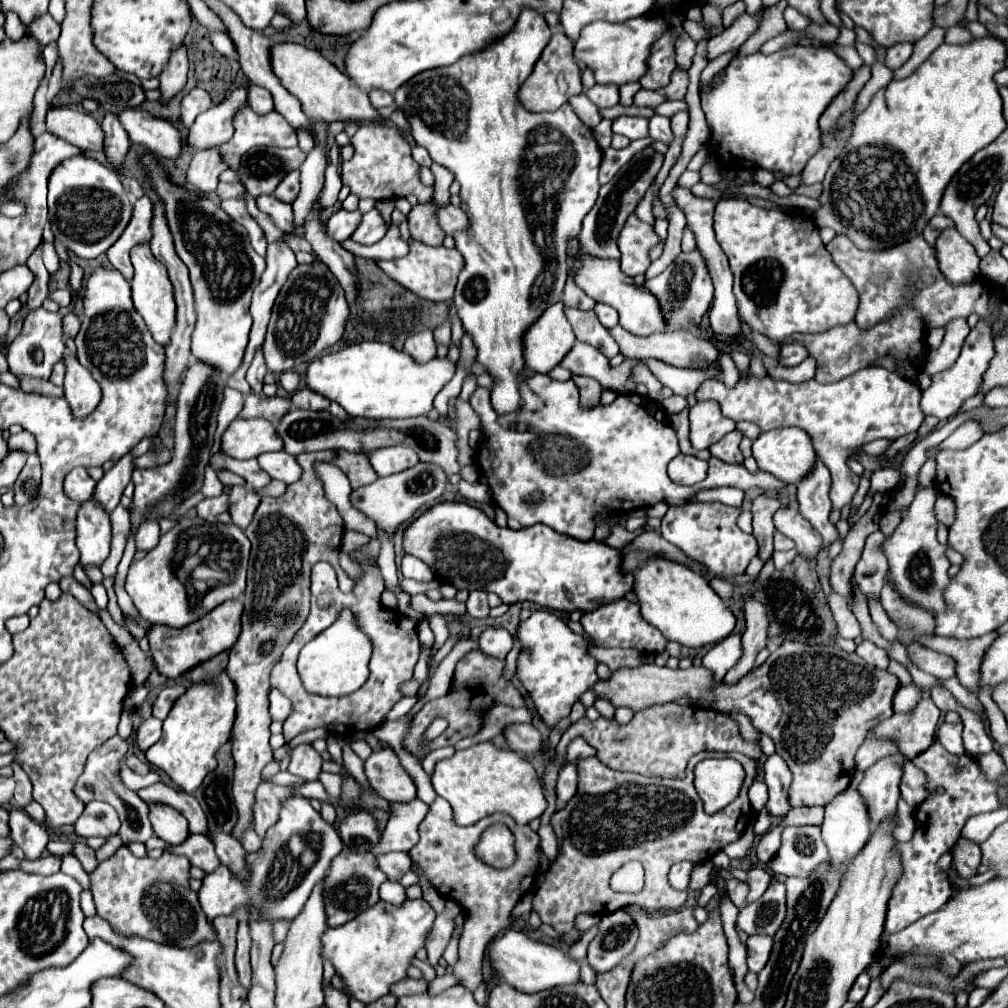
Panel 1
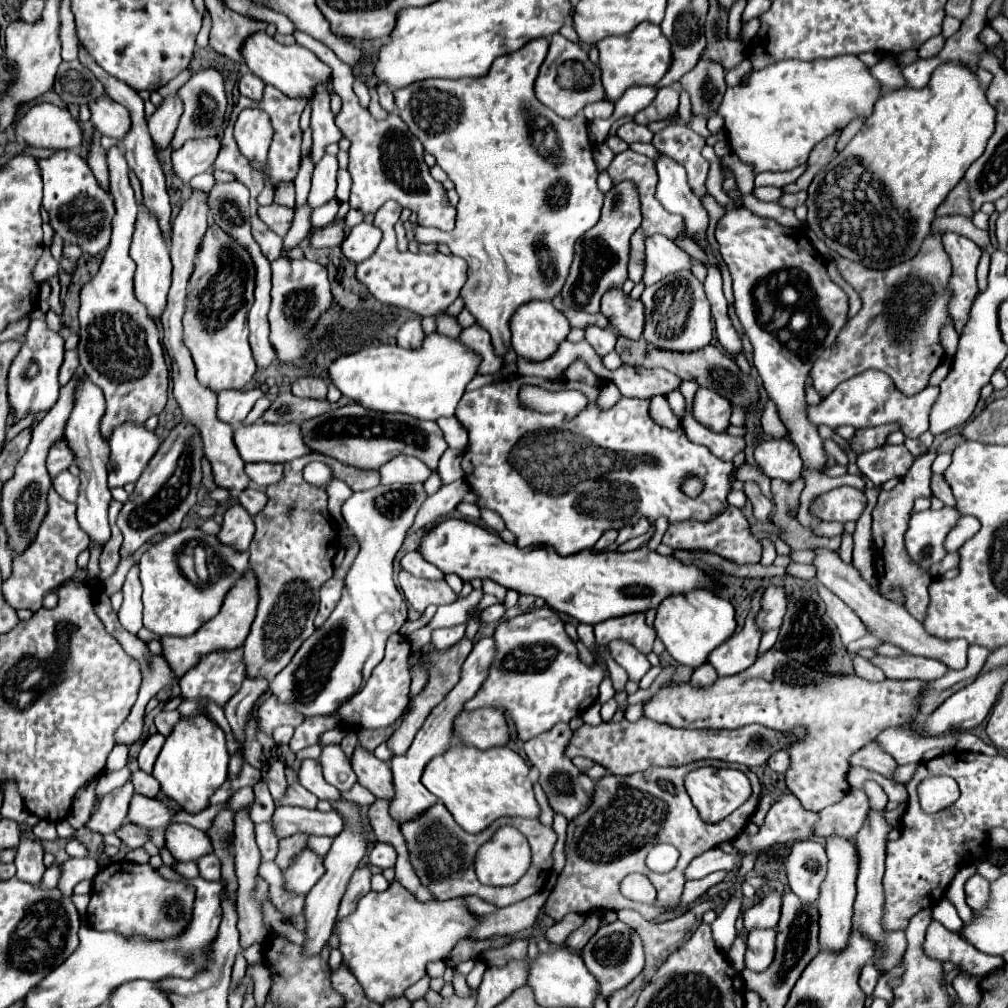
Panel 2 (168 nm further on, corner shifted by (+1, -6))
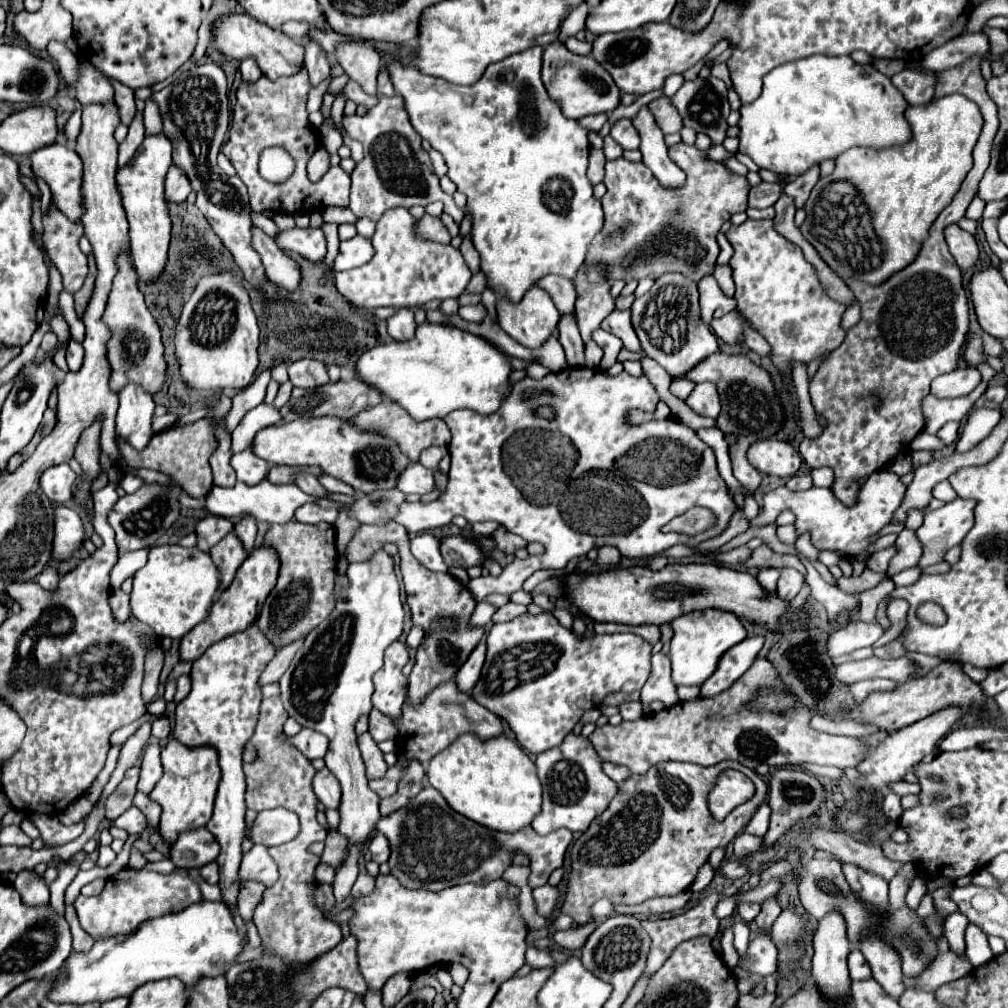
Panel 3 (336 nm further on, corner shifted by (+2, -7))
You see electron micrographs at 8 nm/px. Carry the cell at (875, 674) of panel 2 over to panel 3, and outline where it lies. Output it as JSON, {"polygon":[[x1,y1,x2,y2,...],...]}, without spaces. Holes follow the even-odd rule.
{"polygon":[[866,679,866,681,858,681,858,683,850,685,856,701,862,701,872,691,886,691,892,687,894,687,894,683,890,679]]}

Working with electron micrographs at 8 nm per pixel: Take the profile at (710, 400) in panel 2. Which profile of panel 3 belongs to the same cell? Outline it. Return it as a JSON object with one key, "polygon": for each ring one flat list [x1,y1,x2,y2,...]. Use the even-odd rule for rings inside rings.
{"polygon":[[698,383,690,397,686,399,688,407,692,407,698,415,716,419,720,415,720,399,714,383]]}

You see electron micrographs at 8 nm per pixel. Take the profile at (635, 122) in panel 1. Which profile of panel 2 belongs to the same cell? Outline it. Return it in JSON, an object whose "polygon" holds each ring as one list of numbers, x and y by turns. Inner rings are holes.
{"polygon":[[627,122,617,130,617,136,623,138,627,144,631,144,631,142,651,142,653,132,647,126,641,126,637,122]]}

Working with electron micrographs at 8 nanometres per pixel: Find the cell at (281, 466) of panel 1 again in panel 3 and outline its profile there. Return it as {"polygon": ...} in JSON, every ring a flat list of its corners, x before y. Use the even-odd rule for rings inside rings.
{"polygon":[[250,449,236,453,230,463,238,475,238,481,242,481,246,485,258,485,260,481,264,481,268,477,270,465,266,461,262,461,260,457,254,457,254,453,250,453]]}

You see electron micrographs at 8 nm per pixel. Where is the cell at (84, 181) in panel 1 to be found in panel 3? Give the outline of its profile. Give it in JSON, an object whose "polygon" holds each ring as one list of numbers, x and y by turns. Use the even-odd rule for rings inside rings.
{"polygon":[[58,139,58,145,50,145,50,149,38,149,38,153,30,155,32,171,36,177,44,179,44,183,52,191,52,201,60,213,64,213,70,221,78,223,84,213,82,205,82,161,74,149,66,145,66,139]]}

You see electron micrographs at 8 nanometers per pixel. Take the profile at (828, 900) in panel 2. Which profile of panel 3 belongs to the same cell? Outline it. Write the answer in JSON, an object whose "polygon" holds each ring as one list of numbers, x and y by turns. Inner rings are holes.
{"polygon":[[830,911,824,919,820,919,818,929,814,933,814,959,812,959,812,979,822,989,822,993,830,999,838,995,838,999,846,997,850,991,850,975,848,975,848,955,854,951,854,943,846,935,846,921,842,913]]}

